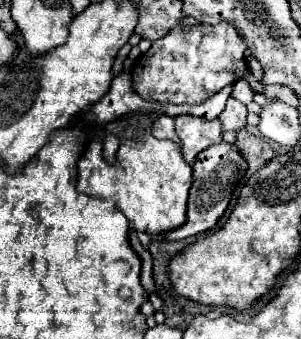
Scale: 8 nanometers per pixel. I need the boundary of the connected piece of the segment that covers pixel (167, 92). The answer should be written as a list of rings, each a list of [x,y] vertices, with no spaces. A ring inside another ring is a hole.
[[[232,21],[218,25],[190,25],[174,27],[164,39],[152,43],[150,51],[142,55],[132,67],[134,91],[146,101],[158,103],[202,103],[226,85],[246,79],[248,63],[244,57],[246,43],[236,33]]]

